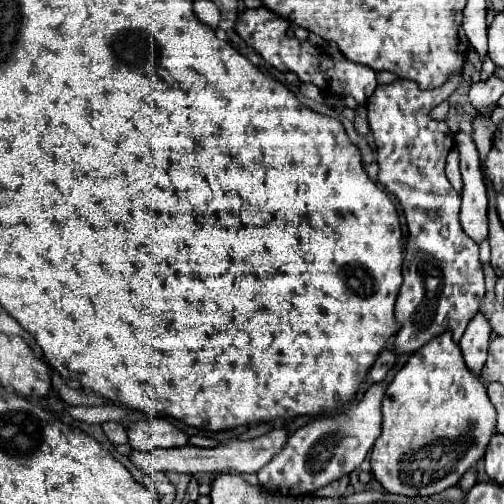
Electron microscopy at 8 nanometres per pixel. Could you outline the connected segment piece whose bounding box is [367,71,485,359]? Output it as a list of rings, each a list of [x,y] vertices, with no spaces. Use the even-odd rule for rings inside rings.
[[[461,71],[451,73],[447,83],[429,91],[417,89],[415,81],[397,79],[391,85],[377,85],[367,99],[369,125],[377,147],[378,181],[401,201],[409,229],[403,285],[395,303],[395,321],[401,325],[393,335],[397,359],[421,349],[443,331],[451,331],[459,343],[485,293],[479,245],[467,237],[459,223],[461,197],[445,175],[445,157],[453,147],[453,133],[445,121],[431,117],[431,111],[461,83]]]

